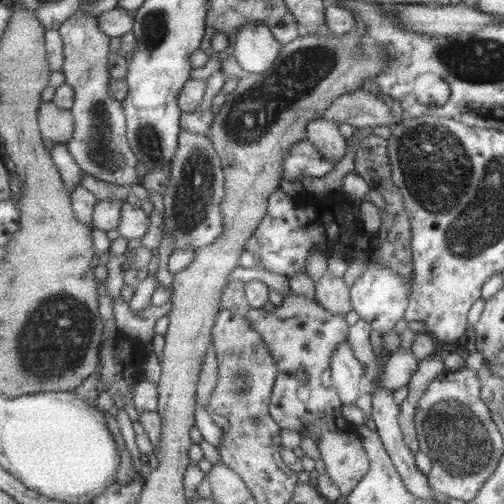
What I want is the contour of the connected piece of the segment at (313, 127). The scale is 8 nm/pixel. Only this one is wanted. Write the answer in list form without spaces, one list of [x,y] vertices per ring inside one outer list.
[[[323,118],[308,123],[308,139],[331,162],[341,162],[348,150],[348,139],[339,132],[339,123]]]

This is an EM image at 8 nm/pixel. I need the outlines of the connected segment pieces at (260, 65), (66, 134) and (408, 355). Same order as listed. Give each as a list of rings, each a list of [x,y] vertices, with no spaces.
[[[251,21],[241,27],[235,47],[238,64],[250,74],[274,68],[284,44],[275,38],[267,22]]]
[[[44,102],[40,109],[40,129],[45,139],[68,144],[75,134],[72,110],[61,109],[54,102]]]
[[[412,350],[393,352],[390,356],[389,363],[386,364],[386,373],[384,379],[378,384],[391,391],[399,388],[408,387],[417,373],[421,359],[417,358]]]

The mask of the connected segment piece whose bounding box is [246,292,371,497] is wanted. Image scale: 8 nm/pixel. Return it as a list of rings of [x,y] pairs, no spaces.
[[[291,292],[274,312],[253,309],[246,318],[265,338],[279,368],[270,404],[273,419],[284,429],[297,430],[317,443],[329,476],[348,497],[371,468],[360,431],[345,418],[345,404],[332,376],[332,357],[341,344],[349,341],[353,318],[332,314],[317,298],[307,299]]]

